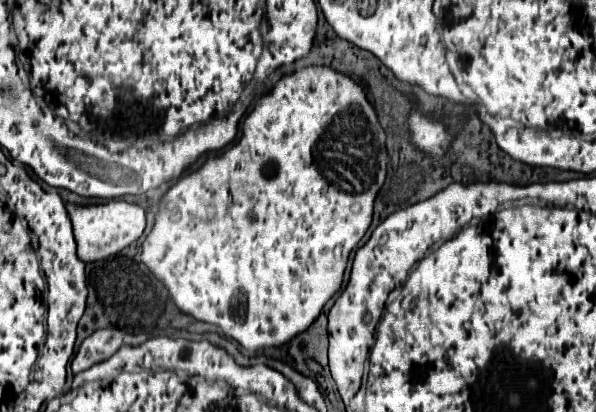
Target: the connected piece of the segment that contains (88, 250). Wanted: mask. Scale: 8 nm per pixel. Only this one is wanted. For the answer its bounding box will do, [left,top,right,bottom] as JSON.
[66,200,146,262]

